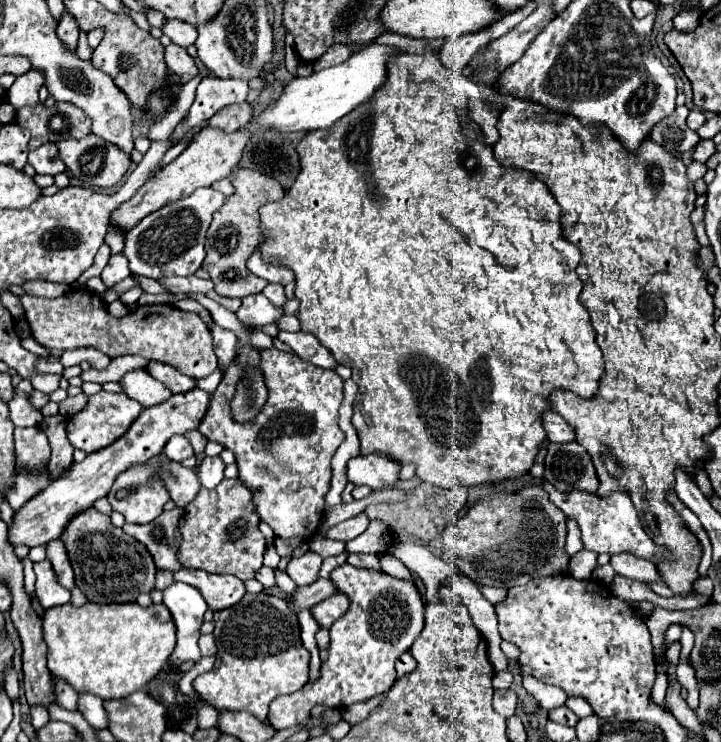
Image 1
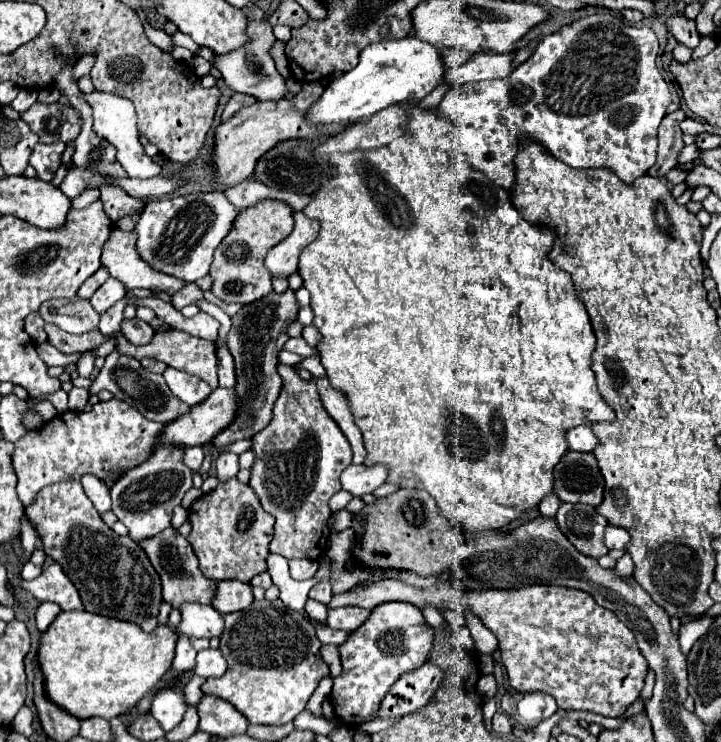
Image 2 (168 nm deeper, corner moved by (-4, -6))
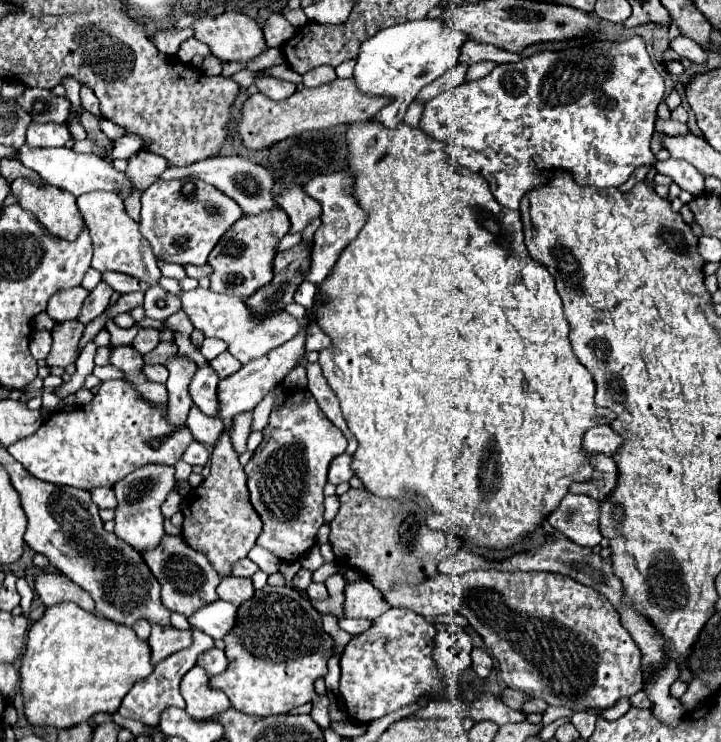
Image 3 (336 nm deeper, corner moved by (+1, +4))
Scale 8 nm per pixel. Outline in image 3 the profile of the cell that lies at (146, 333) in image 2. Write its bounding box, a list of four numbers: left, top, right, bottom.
[133,328,159,354]

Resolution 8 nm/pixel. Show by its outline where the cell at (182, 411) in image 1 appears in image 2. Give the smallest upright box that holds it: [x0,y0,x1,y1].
[160,388,236,446]

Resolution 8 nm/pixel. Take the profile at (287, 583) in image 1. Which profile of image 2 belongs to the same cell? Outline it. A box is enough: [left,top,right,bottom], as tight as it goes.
[306,600,328,626]

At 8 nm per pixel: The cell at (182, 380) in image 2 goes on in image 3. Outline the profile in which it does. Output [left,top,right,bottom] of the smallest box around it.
[189,364,219,416]

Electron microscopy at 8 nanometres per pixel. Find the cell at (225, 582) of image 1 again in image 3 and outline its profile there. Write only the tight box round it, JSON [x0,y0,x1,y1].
[217,576,255,606]

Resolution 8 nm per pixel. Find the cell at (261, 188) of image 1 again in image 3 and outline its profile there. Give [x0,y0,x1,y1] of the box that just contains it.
[209,206,289,298]

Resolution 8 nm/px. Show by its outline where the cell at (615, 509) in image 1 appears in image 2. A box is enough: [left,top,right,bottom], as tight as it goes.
[604,524,630,550]

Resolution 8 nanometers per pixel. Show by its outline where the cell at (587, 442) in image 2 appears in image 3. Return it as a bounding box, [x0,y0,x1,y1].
[583,426,621,456]

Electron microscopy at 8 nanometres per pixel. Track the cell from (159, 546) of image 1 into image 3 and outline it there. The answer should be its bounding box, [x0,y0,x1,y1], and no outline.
[143,534,221,616]

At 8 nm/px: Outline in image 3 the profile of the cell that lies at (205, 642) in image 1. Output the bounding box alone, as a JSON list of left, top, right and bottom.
[197,648,227,676]

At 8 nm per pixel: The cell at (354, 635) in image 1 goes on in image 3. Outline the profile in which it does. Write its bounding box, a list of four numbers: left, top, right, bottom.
[339,608,449,724]

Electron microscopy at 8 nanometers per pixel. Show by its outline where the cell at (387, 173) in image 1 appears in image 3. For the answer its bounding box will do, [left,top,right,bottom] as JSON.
[315,120,615,548]

